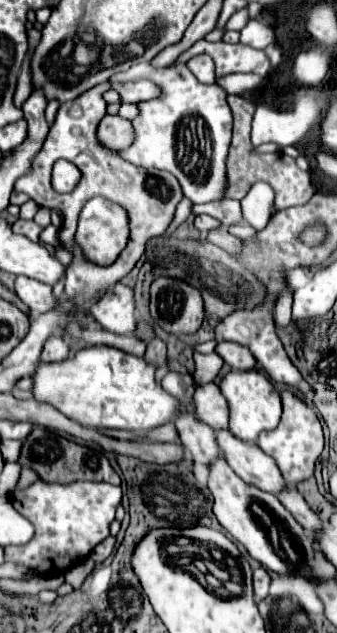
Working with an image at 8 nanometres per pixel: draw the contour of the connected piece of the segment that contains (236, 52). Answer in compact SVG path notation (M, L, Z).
M202 39L194 43L188 53L210 53L210 57L216 61L217 78L230 73L256 73L260 77L266 77L272 71L272 65L264 51L246 47L242 43L208 43Z

